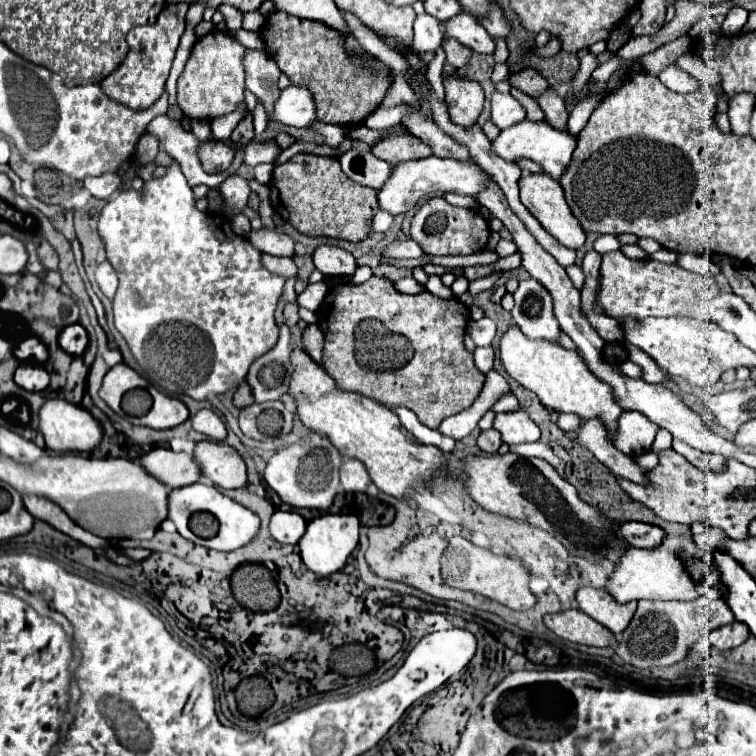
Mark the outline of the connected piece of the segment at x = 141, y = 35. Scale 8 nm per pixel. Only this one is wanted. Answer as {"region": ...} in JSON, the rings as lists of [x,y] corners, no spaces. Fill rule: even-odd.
{"region":[[[167,4],[161,14],[157,16],[157,22],[151,26],[139,26],[133,28],[127,34],[127,44],[129,52],[107,78],[99,84],[101,90],[115,102],[127,104],[131,110],[147,110],[151,108],[163,94],[165,90],[165,80],[171,70],[171,62],[175,56],[175,50],[179,46],[179,38],[185,30],[185,14],[187,14],[187,4]]]}

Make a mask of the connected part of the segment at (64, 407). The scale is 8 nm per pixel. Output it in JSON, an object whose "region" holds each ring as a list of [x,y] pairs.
{"region":[[[61,398],[43,404],[39,430],[55,452],[91,452],[103,436],[101,424],[85,408]]]}

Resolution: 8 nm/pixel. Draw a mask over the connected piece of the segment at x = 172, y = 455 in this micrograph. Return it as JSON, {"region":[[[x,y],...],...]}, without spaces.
{"region":[[[153,448],[151,452],[137,458],[139,466],[153,478],[159,478],[165,486],[181,488],[199,480],[199,466],[191,454],[173,452],[169,448]]]}

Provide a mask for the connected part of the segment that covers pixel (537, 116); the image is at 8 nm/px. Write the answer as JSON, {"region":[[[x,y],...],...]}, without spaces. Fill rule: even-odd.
{"region":[[[511,88],[511,94],[519,100],[519,104],[525,108],[525,112],[527,112],[527,118],[531,120],[531,122],[541,122],[541,120],[545,120],[543,118],[543,110],[539,110],[539,104],[533,100],[533,98],[529,98],[527,94],[523,94],[521,90],[517,90],[517,88]]]}

